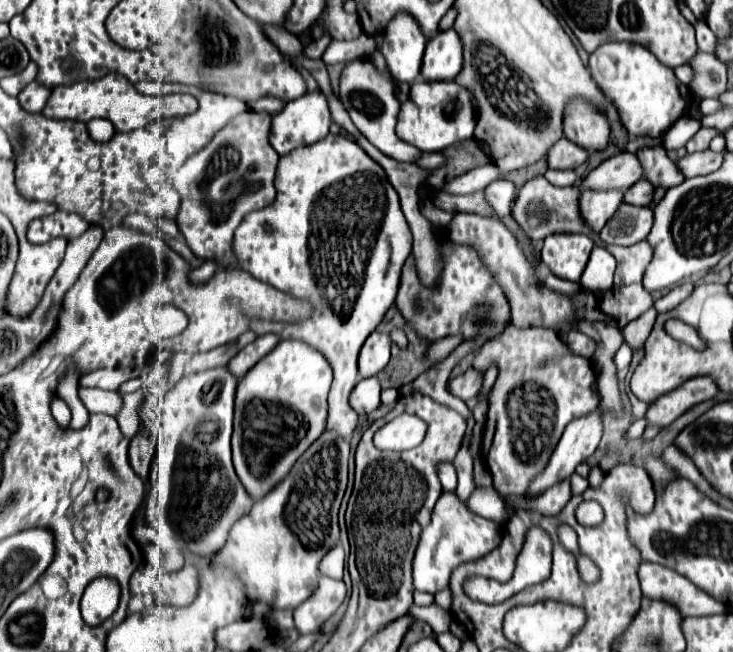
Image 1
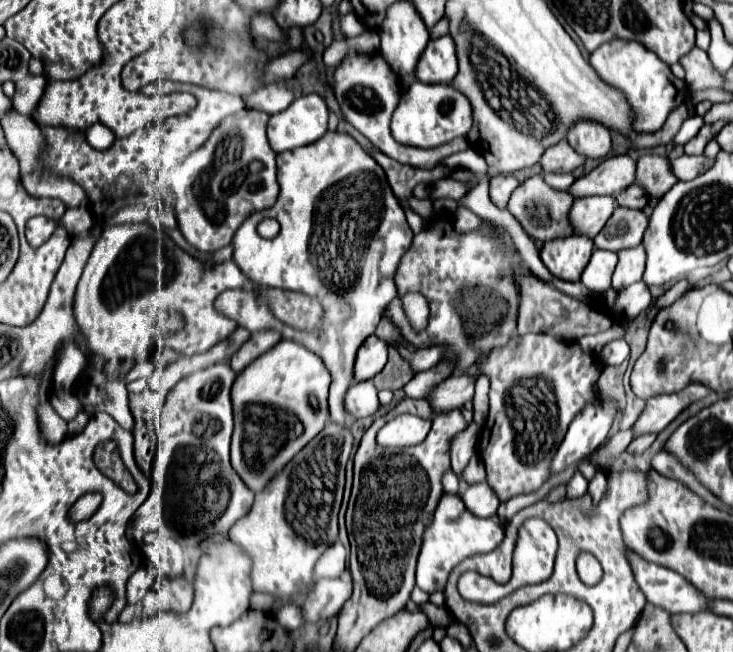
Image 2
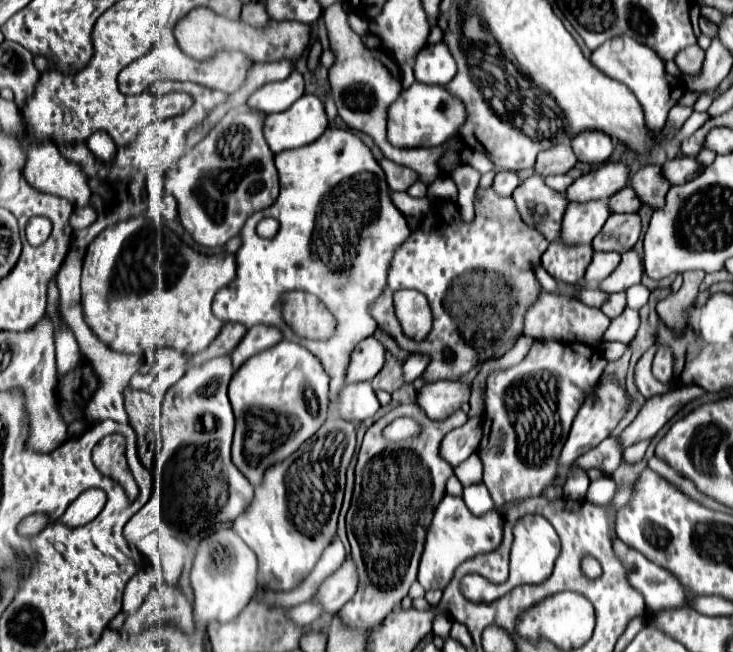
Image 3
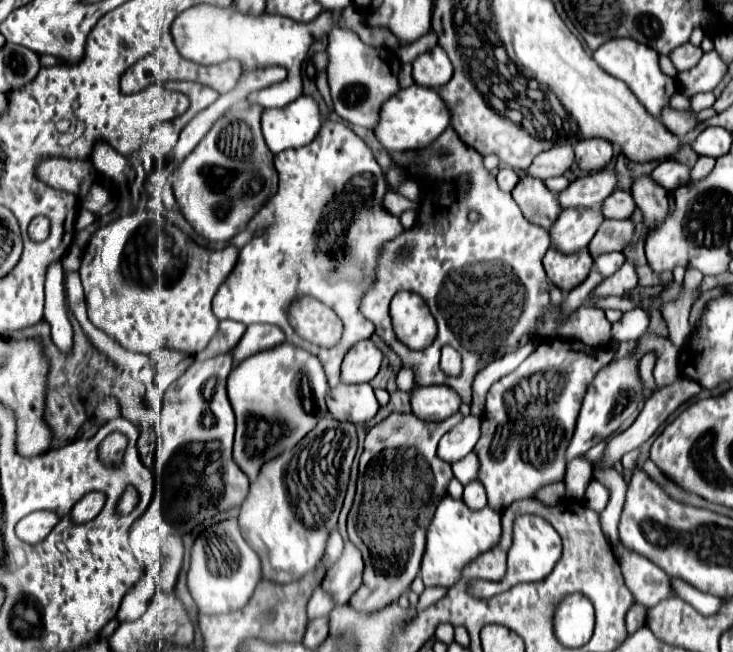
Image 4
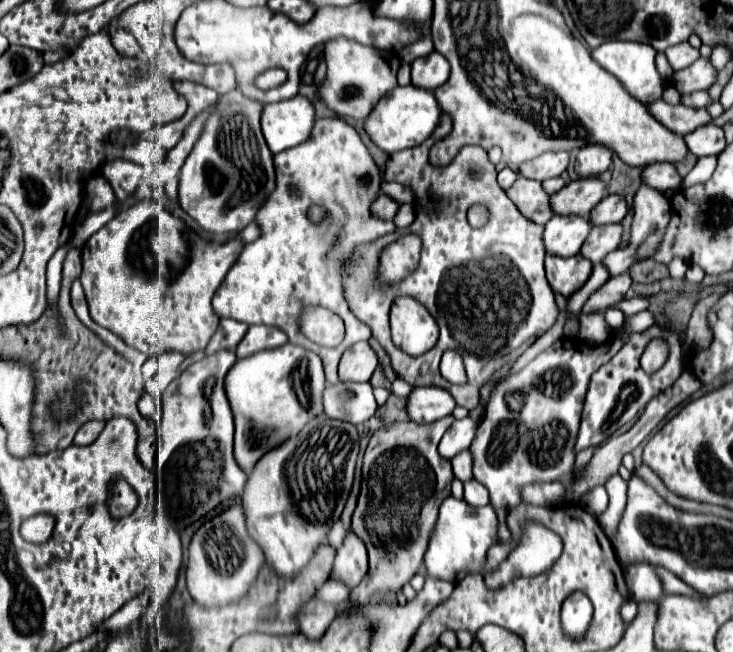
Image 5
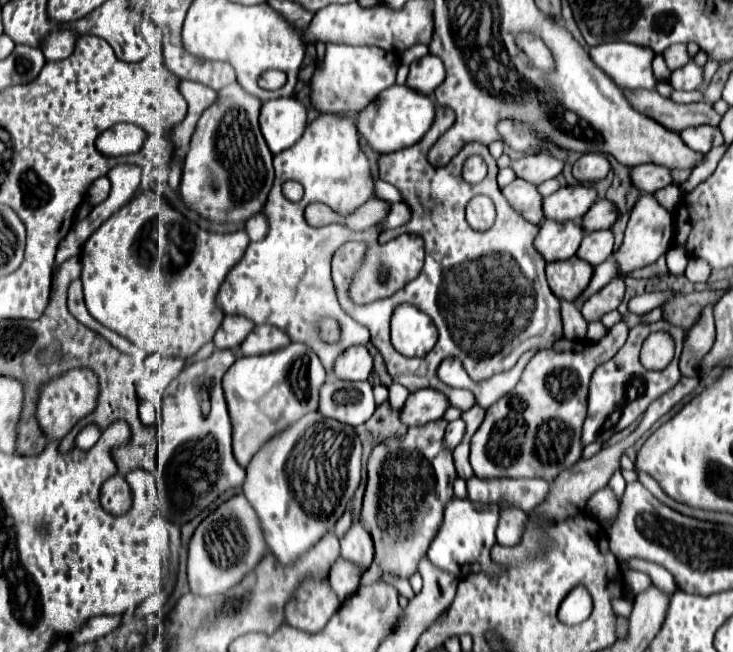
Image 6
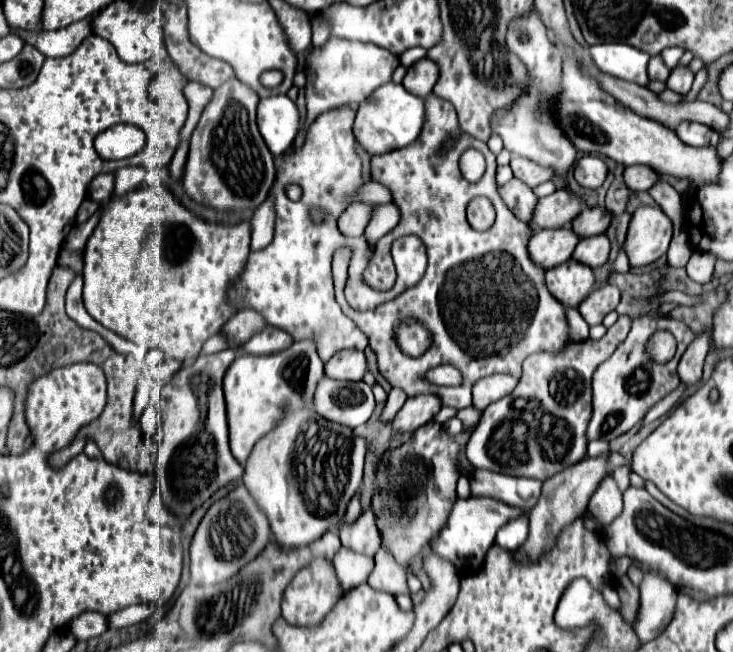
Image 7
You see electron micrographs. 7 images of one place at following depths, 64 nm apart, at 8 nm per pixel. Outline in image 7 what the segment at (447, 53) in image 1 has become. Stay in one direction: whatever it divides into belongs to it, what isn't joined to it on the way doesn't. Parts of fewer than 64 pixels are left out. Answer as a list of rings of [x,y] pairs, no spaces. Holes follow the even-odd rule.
[[[422,58],[408,68],[408,72],[402,80],[402,86],[408,92],[412,92],[414,96],[426,98],[432,94],[432,88],[436,84],[436,74],[438,74],[436,64],[432,64],[428,58]]]

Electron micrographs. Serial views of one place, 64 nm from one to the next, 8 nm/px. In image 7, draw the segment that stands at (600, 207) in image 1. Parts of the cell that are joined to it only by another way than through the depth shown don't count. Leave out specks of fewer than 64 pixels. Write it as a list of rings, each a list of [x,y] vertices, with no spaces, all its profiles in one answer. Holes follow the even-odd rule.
[[[570,226],[552,232],[536,232],[528,242],[528,256],[538,268],[550,270],[570,260],[572,248],[576,248],[578,240],[580,238],[570,230]]]

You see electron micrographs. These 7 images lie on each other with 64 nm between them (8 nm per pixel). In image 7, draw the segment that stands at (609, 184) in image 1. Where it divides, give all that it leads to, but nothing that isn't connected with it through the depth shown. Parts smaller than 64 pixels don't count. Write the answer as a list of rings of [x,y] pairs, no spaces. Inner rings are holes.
[[[560,188],[554,194],[538,200],[532,220],[530,220],[530,228],[532,232],[564,228],[580,214],[584,204],[586,202],[580,196],[570,194],[564,188]]]

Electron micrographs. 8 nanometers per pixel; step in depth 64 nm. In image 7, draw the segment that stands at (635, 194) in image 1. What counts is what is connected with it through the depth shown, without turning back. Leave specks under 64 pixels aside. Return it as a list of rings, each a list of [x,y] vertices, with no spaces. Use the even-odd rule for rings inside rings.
[[[584,208],[580,212],[580,216],[576,216],[576,220],[572,220],[572,230],[580,236],[580,238],[588,238],[588,236],[598,236],[604,234],[608,224],[610,224],[612,214],[606,208]]]

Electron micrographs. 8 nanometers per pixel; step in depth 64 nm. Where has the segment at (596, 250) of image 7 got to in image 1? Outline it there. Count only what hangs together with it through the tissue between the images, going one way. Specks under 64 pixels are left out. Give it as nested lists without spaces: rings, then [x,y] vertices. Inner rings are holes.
[[[620,204],[616,214],[608,220],[608,224],[600,230],[598,236],[604,244],[632,246],[636,242],[642,242],[648,236],[652,222],[654,222],[654,216],[650,208]]]

